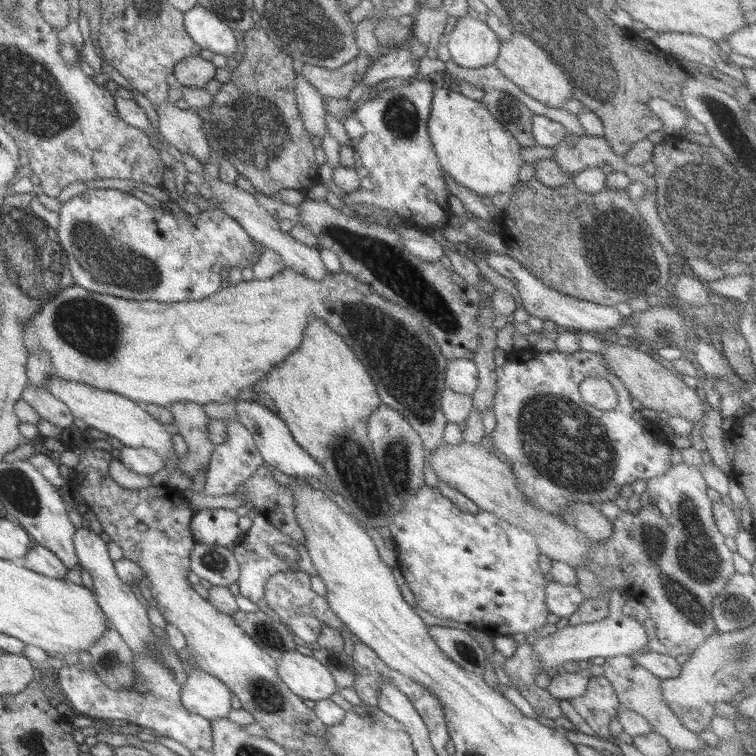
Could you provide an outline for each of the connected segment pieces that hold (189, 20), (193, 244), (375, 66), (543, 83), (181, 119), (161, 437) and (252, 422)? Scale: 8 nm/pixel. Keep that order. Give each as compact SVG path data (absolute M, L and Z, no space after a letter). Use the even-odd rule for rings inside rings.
M196 4L182 12L182 23L191 41L202 50L223 57L237 56L240 46L231 30L216 14Z
M91 188L63 202L55 228L58 243L66 254L74 284L91 292L117 298L160 303L201 300L220 288L219 270L233 266L251 267L260 257L252 238L221 209L205 209L198 214L176 217L169 210L147 206L127 192L111 188Z
M408 44L403 45L401 49L397 47L368 66L362 79L367 91L379 82L392 78L409 82L417 77L419 59L415 58L408 48Z
M513 30L507 40L499 39L498 57L493 65L509 81L515 90L525 93L529 98L544 104L545 107L559 109L565 100L571 98L572 86L561 68L536 46L531 38Z
M169 102L161 103L157 107L153 105L153 109L157 114L157 130L163 141L200 164L209 160L212 153L203 134L200 115L195 111L179 110Z
M49 377L46 382L46 389L53 398L59 399L70 410L71 416L81 420L87 428L95 428L99 432L105 432L119 440L125 447L146 448L156 452L167 467L169 450L173 448L170 441L170 434L163 429L161 423L157 422L141 405L115 394L113 391L104 391L93 388L82 382L70 381L67 379Z
M232 401L236 419L247 429L255 448L266 464L270 464L287 476L303 479L306 476L327 481L322 466L314 461L293 439L287 425L273 411L253 401Z

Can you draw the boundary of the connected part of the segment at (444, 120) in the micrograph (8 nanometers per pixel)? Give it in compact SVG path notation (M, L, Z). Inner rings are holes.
M448 85L432 91L429 119L427 119L427 136L444 176L451 177L453 182L471 190L475 195L488 199L495 194L511 194L519 183L518 172L524 163L519 155L520 144L478 101L462 96L457 91L451 90Z

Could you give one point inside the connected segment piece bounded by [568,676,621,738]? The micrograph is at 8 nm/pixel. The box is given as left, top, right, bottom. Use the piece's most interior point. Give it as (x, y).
(598, 705)

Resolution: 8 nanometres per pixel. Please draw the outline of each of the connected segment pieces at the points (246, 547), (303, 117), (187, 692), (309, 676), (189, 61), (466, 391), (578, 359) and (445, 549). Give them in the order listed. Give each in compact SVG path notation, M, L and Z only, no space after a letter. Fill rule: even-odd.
M257 514L253 517L251 526L245 534L243 534L243 541L239 545L235 545L232 551L234 560L237 562L239 577L236 584L239 588L239 595L255 604L259 611L269 613L269 609L263 600L263 588L265 582L275 573L285 570L288 567L277 558L273 553L273 545L289 544L289 536L281 534L279 530L271 526L263 515Z
M296 76L294 88L296 108L303 130L310 138L322 138L325 133L326 118L322 97L301 76Z
M192 666L185 683L180 687L180 701L183 708L198 717L215 720L226 718L231 705L231 692L217 678L209 676Z
M296 650L287 651L280 656L275 666L280 682L299 698L317 702L337 692L327 668L311 656Z
M198 56L183 58L173 66L172 74L179 83L179 87L204 89L213 79L216 67Z
M456 358L448 361L444 372L444 386L453 392L470 396L478 380L476 368L471 359Z
M535 352L528 360L517 358L515 362L503 363L495 368L494 373L496 383L491 410L495 426L489 435L489 444L505 456L504 462L511 467L517 488L538 509L560 518L569 501L594 506L605 500L614 501L618 498L621 486L635 480L649 480L663 474L671 466L669 454L672 447L667 442L667 433L660 428L658 422L646 420L631 406L629 391L604 365L599 352ZM588 376L600 376L609 381L616 392L613 410L600 411L582 401L578 386Z
M425 484L391 516L387 527L393 537L397 568L421 610L438 619L467 623L467 626L489 637L497 634L512 636L518 632L533 634L545 626L548 611L544 591L548 577L538 568L540 553L535 540L525 530L485 511L471 514L459 510L436 487Z

